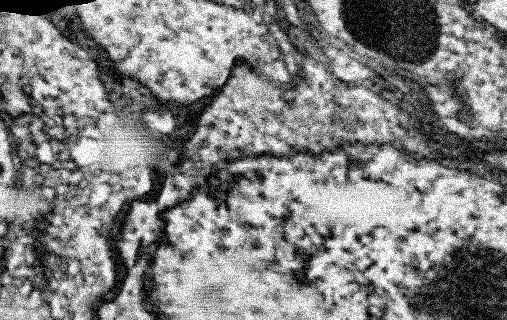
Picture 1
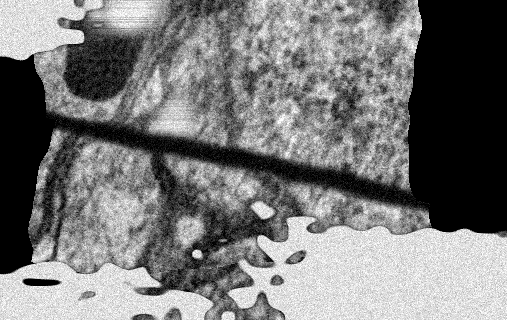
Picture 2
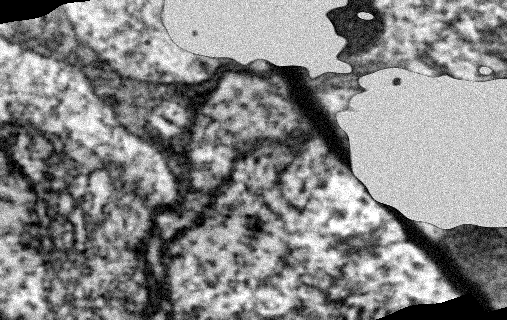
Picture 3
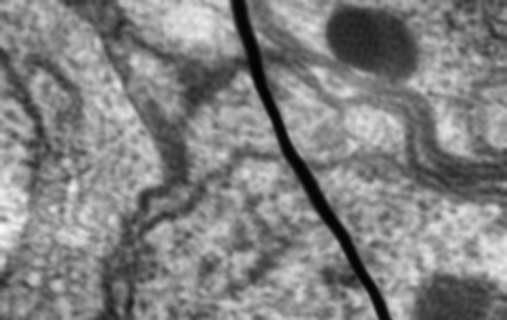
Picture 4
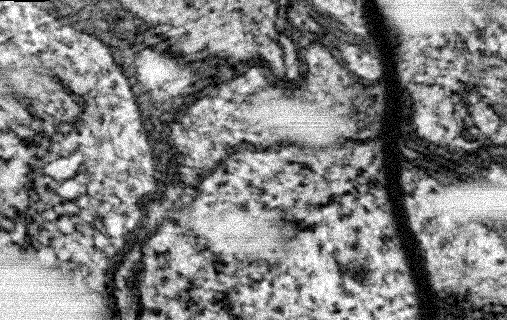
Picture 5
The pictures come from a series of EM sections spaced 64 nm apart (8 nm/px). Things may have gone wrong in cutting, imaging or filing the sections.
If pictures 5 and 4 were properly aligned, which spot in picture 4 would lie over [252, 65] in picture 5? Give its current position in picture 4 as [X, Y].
[237, 63]

